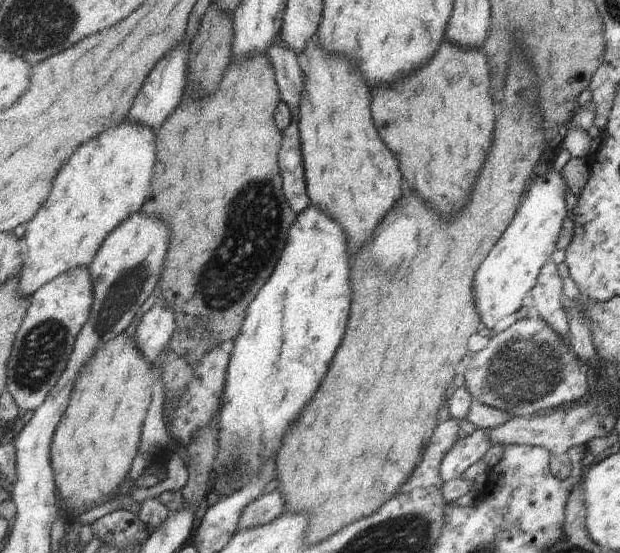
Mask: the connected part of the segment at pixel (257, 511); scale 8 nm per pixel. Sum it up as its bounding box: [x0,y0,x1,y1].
[238,490,286,532]

